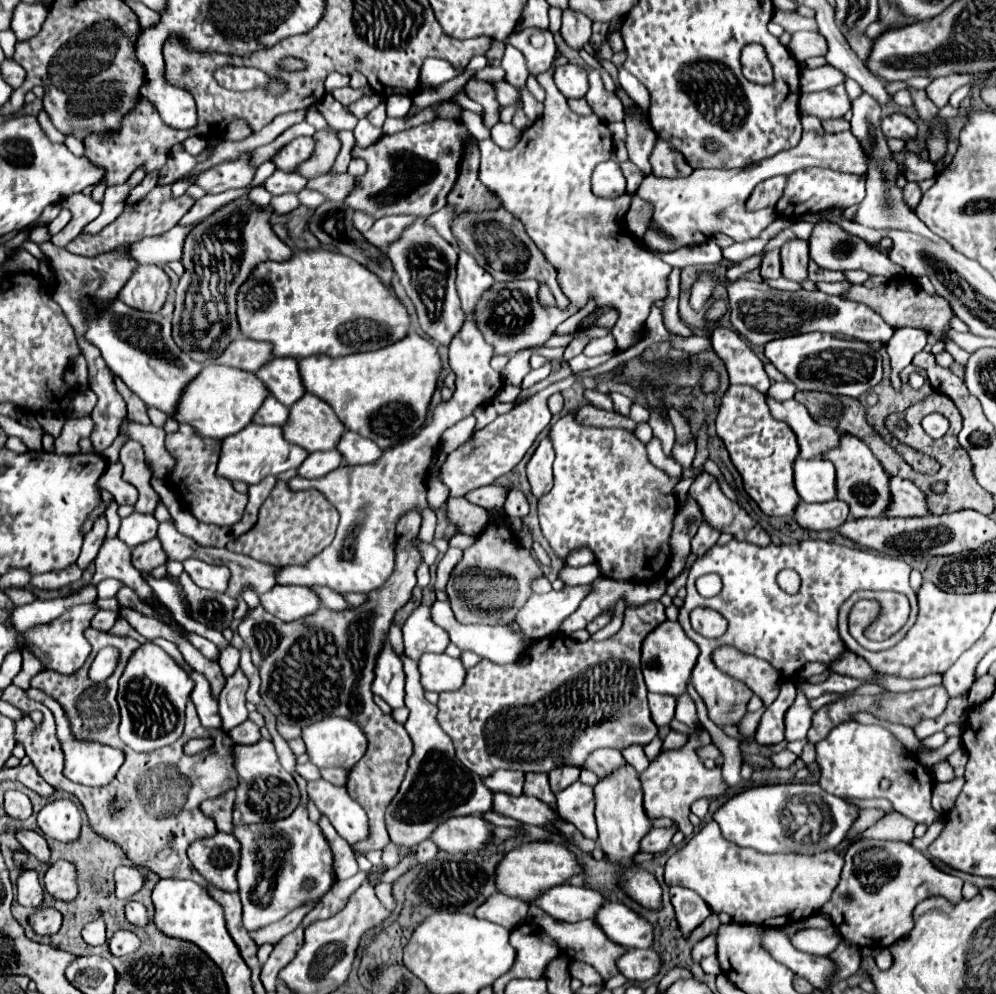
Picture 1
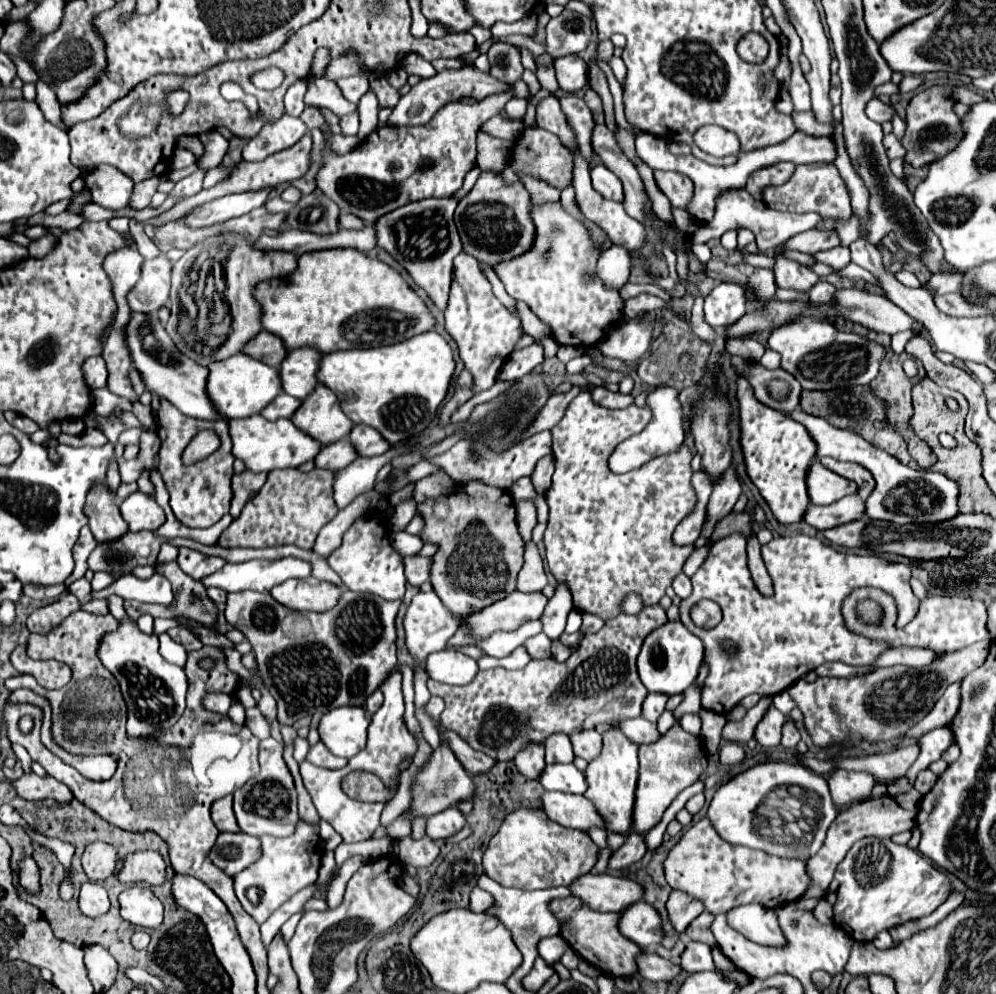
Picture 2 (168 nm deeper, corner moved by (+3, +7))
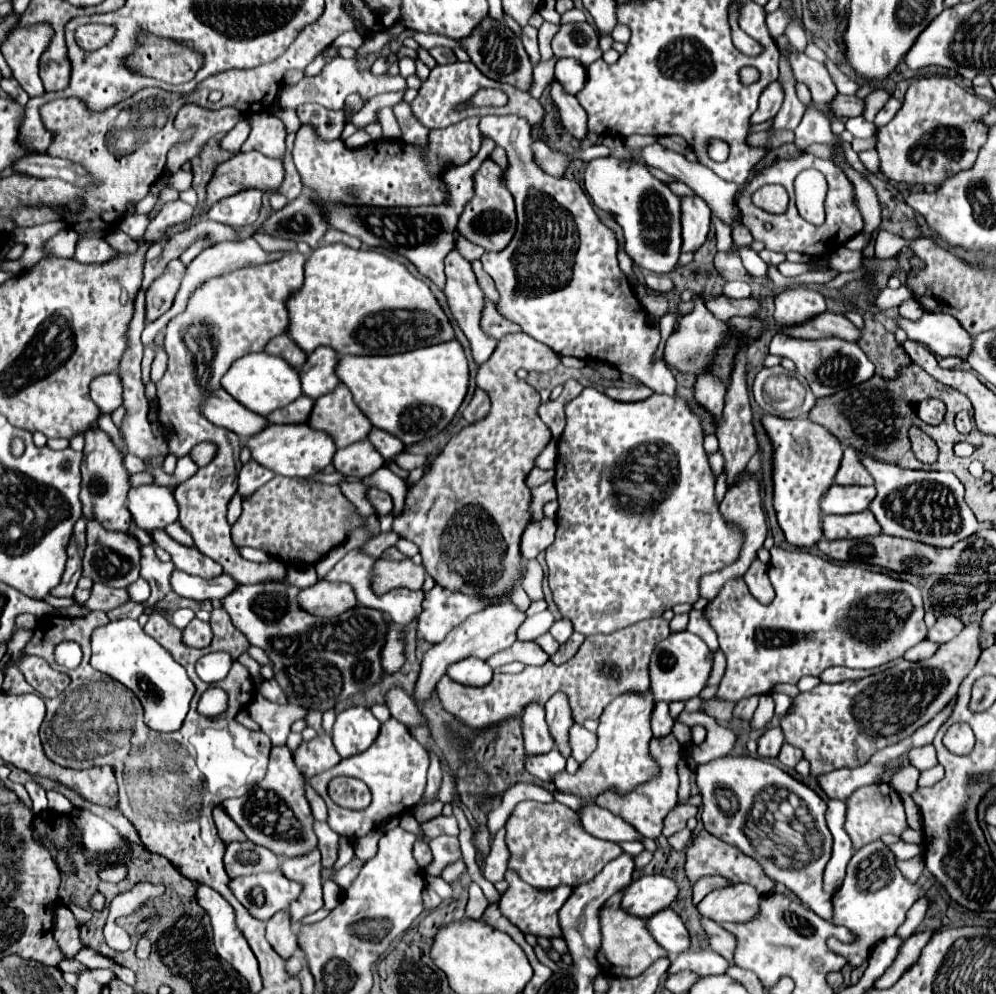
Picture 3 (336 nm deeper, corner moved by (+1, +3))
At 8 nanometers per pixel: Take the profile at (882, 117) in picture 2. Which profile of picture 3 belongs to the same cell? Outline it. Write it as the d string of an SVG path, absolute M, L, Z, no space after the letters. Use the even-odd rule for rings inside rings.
M837 95L829 103L829 109L837 117L857 117L863 113L863 99L857 99L855 95Z

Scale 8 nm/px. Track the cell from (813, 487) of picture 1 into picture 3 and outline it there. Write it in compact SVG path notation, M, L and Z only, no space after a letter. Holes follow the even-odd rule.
M831 485L831 489L825 493L821 501L821 509L825 515L847 515L847 513L859 513L869 507L869 503L875 499L877 491L875 487L839 487Z

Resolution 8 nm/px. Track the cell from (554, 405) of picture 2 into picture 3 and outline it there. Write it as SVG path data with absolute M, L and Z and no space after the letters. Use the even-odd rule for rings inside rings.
M507 333L501 337L495 353L479 367L477 373L477 387L481 387L491 399L489 415L453 435L429 471L417 483L407 487L405 507L393 519L393 531L419 547L423 567L435 583L447 589L463 589L465 593L503 597L521 581L523 561L519 541L531 521L531 491L525 485L525 477L535 467L537 455L551 441L551 431L537 413L540 395L526 381L517 379L517 371L525 369L543 373L556 368L560 362L560 355L525 333Z

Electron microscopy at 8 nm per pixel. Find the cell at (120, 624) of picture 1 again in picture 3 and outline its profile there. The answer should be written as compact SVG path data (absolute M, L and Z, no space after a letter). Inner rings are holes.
M141 545L141 577L151 585L151 597L147 605L155 605L171 591L171 569L175 569L171 561L163 563L157 559L153 545Z

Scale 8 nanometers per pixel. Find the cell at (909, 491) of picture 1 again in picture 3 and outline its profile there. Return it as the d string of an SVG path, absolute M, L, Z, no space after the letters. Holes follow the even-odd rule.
M861 455L861 461L867 465L869 473L873 473L877 483L877 497L869 509L885 535L911 539L933 547L951 547L979 531L979 521L963 499L963 483L953 473L907 471L875 461L867 455Z

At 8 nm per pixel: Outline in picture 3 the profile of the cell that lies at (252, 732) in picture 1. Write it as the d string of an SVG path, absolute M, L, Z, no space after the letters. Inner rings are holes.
M255 695L249 705L249 715L259 723L261 731L271 737L273 745L285 745L291 723L305 717L307 713L309 709L301 705L277 705L267 701L263 695Z

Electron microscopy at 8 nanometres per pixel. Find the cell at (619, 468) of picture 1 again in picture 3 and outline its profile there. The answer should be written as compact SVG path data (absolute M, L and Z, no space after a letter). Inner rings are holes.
M595 387L583 389L583 393L571 399L565 405L567 425L559 439L559 455L555 465L555 487L559 493L559 509L557 509L557 535L551 547L547 547L547 565L549 565L549 587L553 593L553 601L563 617L573 623L573 631L581 635L597 635L597 633L613 633L623 627L629 627L637 621L659 617L665 609L671 609L679 603L695 603L699 599L699 581L703 575L721 571L731 565L739 557L739 549L743 545L743 531L729 523L719 513L719 501L715 499L715 473L707 461L707 453L703 449L703 429L701 415L695 413L689 401L681 395L651 395L643 401L623 403L607 397L603 391Z

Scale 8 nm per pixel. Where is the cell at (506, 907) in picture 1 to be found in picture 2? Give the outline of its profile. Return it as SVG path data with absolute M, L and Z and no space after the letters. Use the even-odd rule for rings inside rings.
M481 887L473 889L473 893L471 893L471 911L475 911L475 913L485 913L487 909L493 907L493 903L495 903L495 899L493 899L491 893L483 891Z

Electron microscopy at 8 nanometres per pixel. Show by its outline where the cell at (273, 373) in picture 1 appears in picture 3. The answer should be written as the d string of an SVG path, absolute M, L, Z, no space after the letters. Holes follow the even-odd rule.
M319 347L315 349L305 365L299 369L303 393L311 399L317 399L339 385L339 377L335 375L335 367L339 363L339 355L335 349Z

